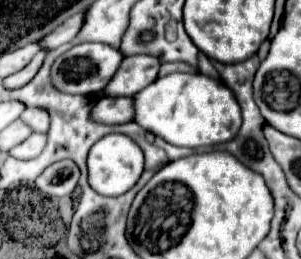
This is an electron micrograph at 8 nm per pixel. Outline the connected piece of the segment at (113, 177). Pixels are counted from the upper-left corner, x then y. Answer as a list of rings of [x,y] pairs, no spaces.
[[[108,134],[102,140],[98,140],[88,154],[88,184],[94,192],[102,196],[120,196],[136,184],[136,180],[142,174],[142,168],[144,156],[138,144],[124,134]]]

